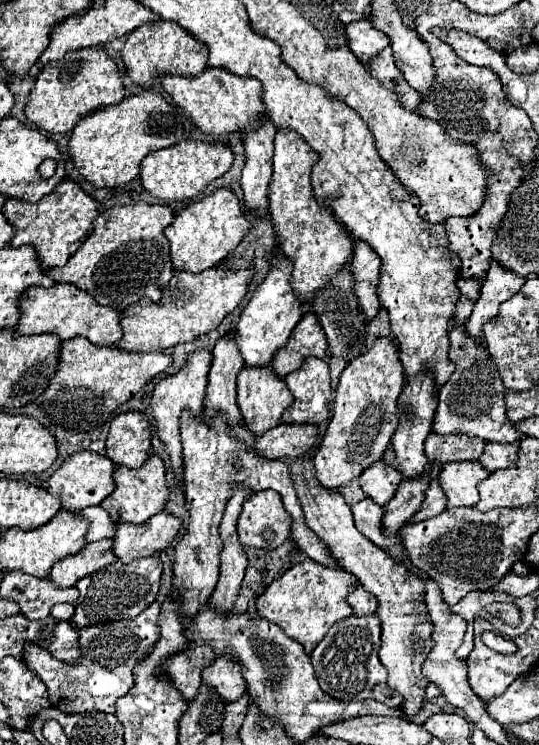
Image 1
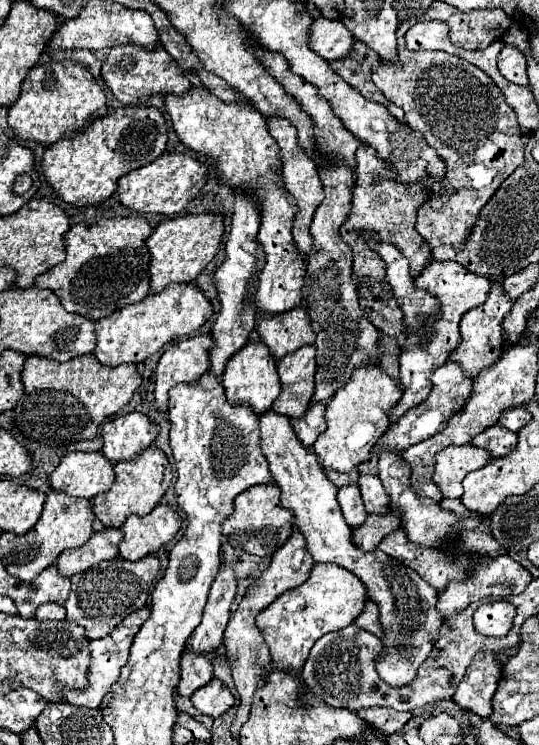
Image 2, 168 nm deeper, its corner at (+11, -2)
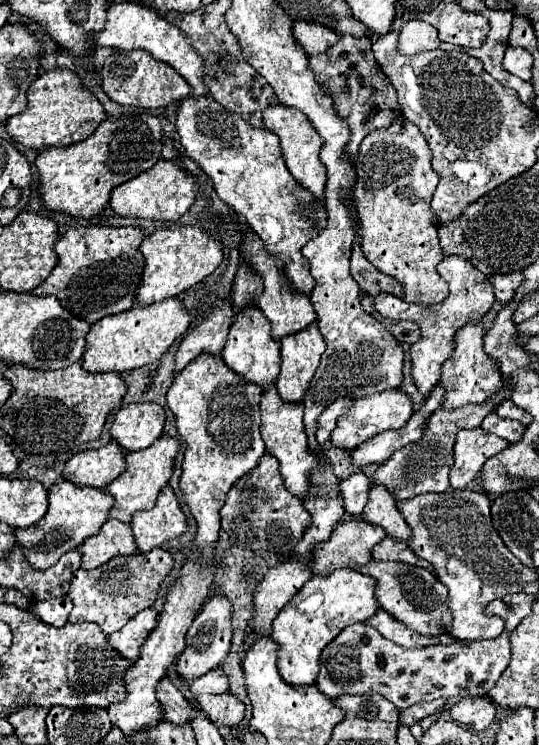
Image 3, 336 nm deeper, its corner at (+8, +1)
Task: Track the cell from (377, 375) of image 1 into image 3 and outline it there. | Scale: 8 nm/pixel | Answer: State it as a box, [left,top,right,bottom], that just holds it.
[331,390,413,452]

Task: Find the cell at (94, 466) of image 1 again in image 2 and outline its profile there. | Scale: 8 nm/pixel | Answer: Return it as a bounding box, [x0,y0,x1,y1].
[50,453,114,499]

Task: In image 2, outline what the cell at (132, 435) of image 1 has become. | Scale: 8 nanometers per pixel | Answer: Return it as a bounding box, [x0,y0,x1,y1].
[102,413,158,463]

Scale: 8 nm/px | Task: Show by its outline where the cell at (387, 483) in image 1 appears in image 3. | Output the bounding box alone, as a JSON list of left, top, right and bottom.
[363,486,411,544]

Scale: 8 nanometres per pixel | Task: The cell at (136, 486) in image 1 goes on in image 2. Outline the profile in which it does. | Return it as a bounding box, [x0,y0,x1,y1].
[92,447,172,527]

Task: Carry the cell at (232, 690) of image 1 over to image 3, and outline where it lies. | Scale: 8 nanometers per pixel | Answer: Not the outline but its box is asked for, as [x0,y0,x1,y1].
[195,694,243,728]

